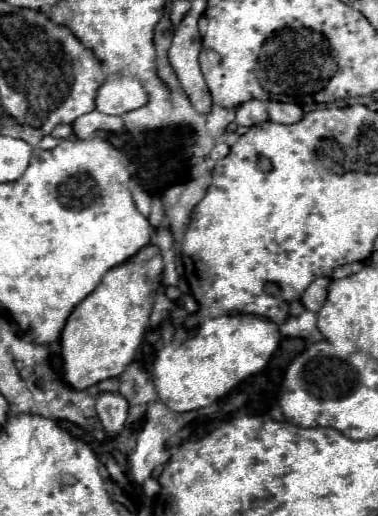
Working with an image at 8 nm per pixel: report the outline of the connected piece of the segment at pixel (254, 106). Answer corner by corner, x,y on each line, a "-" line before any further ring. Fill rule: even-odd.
251,99
251,101
245,101
243,105
239,105
235,109
237,113
237,119
235,123
237,125
243,125
243,127
251,127
251,125
257,125
257,123
263,123
267,121
267,107
263,101
259,99

